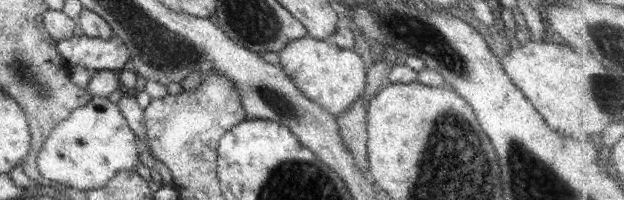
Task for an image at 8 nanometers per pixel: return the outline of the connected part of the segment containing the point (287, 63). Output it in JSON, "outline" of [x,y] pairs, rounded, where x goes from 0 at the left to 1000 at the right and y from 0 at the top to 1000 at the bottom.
{"outline":[[[490,175],[474,205],[465,205],[446,280],[449,335],[474,440],[535,585],[556,555],[585,455],[588,340],[583,290],[577,290],[566,250],[545,240],[535,205],[506,200]]]}

